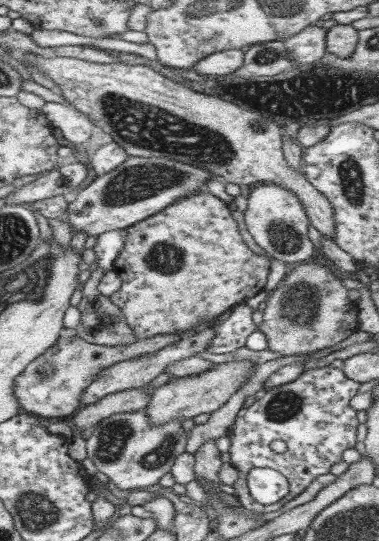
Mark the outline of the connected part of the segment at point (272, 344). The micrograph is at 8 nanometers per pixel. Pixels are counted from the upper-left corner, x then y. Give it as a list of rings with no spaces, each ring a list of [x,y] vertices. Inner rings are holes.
[[[301,262],[265,298],[262,320],[256,330],[265,335],[267,350],[282,356],[307,354],[341,342],[358,331],[357,304],[347,298],[347,289],[329,269]]]

